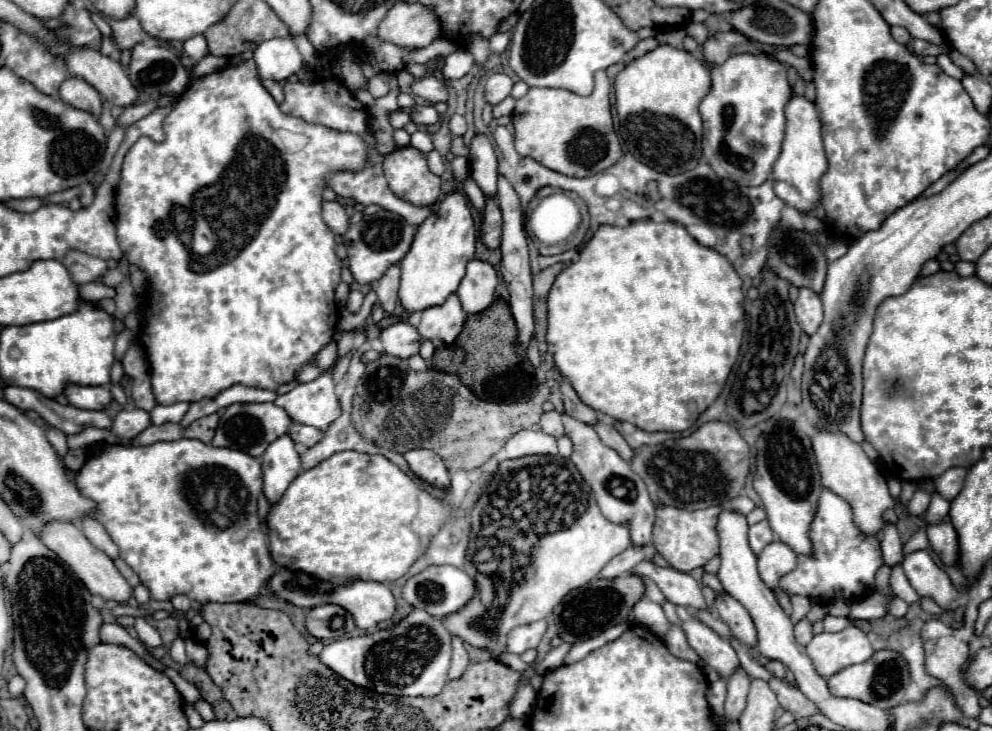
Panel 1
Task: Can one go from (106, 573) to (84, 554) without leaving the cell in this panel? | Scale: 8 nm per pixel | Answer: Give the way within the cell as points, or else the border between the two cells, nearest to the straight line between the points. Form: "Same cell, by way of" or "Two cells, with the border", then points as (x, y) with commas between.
Same cell, by way of (93, 568)

